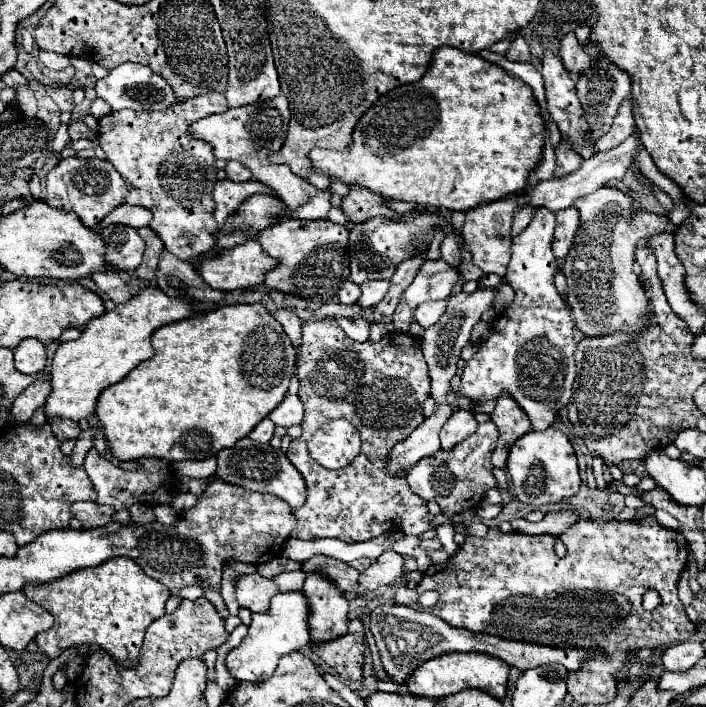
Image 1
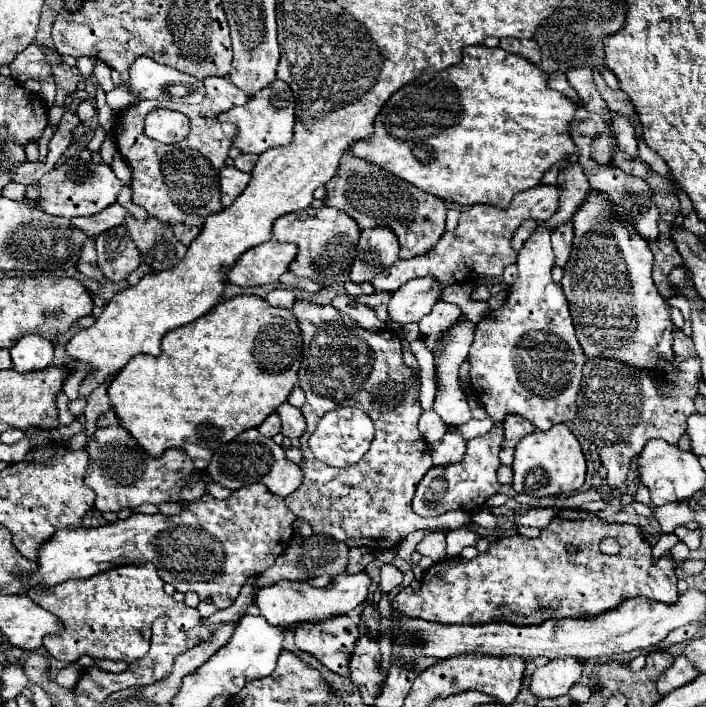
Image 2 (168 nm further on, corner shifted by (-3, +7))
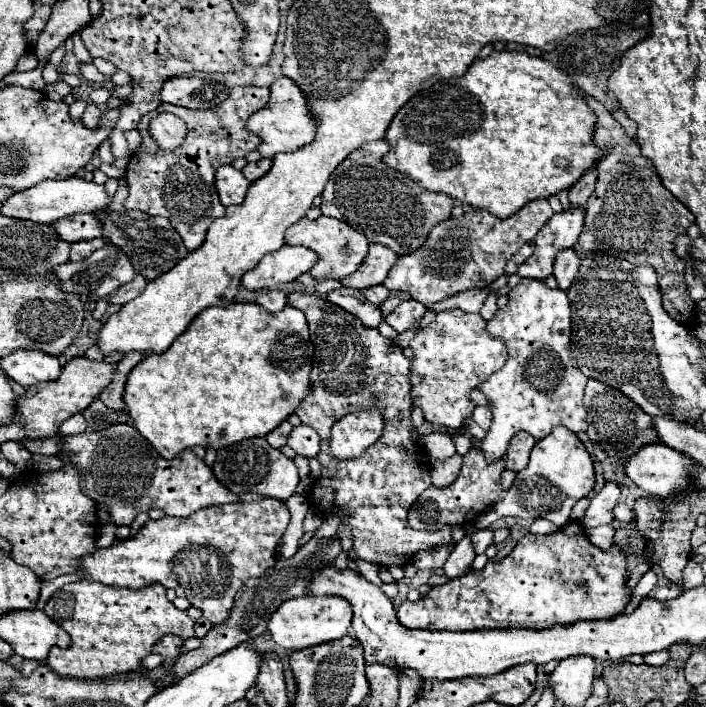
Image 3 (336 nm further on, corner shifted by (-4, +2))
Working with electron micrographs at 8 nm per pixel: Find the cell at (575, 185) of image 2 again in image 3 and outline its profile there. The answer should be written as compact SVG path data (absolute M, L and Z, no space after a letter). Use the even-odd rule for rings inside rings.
M569 207L561 213L555 213L537 233L535 253L527 259L527 263L517 267L517 275L547 279L553 273L555 255L561 249L573 247L577 243L583 231L583 217L585 217L585 209L581 207Z

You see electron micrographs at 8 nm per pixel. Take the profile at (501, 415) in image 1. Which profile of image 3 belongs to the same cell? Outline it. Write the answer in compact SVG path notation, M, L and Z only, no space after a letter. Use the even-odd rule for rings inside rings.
M517 431L509 443L509 449L505 455L505 467L511 471L521 471L529 461L529 453L533 445L535 445L535 437L531 437L529 433Z

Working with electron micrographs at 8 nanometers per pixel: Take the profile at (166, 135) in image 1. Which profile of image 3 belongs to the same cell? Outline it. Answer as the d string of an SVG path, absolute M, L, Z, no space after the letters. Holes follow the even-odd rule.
M231 87L229 97L215 105L213 109L193 111L185 107L175 107L161 103L157 111L171 111L187 123L187 139L181 147L173 151L161 151L155 147L151 137L145 131L145 125L155 115L145 115L137 129L143 135L139 151L135 151L125 169L125 181L129 187L129 197L125 199L127 209L145 211L147 215L159 215L171 221L175 231L181 235L189 251L197 249L205 241L207 227L213 219L225 215L225 207L219 203L215 191L215 171L221 165L231 163L237 157L245 157L249 151L255 151L259 137L245 129L245 121L251 113L265 107L269 101L269 87Z

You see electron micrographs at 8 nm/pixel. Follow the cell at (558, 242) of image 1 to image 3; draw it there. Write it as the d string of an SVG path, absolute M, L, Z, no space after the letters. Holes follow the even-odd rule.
M569 247L567 251L559 251L555 265L553 265L553 275L559 283L559 289L563 289L563 291L569 289L569 285L577 277L577 269L579 269L579 257L577 257L575 249Z

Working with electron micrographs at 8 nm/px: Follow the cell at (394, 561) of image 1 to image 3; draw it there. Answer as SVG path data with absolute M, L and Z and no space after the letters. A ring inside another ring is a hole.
M323 595L323 597L295 597L289 601L283 601L277 611L271 615L267 629L277 645L281 645L287 651L299 651L305 647L313 647L325 641L335 641L347 635L347 629L351 625L351 603L347 599L337 595Z

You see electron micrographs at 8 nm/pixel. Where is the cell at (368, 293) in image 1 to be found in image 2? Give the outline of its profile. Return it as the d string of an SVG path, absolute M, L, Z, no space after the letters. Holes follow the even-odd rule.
M536 186L526 192L520 192L510 202L508 210L500 210L490 204L474 204L460 214L460 224L454 232L444 232L438 244L428 250L428 254L414 256L408 260L398 258L392 266L374 276L372 284L376 292L396 292L402 284L412 278L434 278L440 286L450 286L454 282L470 282L474 276L478 278L502 278L502 270L510 264L516 264L516 252L510 246L510 240L518 226L528 220L546 220L550 214L558 210L558 186Z

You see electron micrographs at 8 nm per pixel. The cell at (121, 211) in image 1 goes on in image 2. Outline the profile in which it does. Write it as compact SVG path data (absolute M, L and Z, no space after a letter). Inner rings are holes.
M112 204L112 206L108 206L106 210L94 214L94 216L72 218L70 222L72 222L76 228L80 228L86 236L96 238L98 234L102 234L102 232L106 232L106 230L110 230L110 228L122 224L122 222L126 220L126 214L128 214L126 208L122 208L120 204Z

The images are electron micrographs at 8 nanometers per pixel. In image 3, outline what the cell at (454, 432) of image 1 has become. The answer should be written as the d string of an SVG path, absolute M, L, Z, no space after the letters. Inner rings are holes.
M459 453L451 455L449 459L437 459L431 465L431 481L435 487L447 487L449 483L455 481L455 477L461 471L461 461L463 457Z

